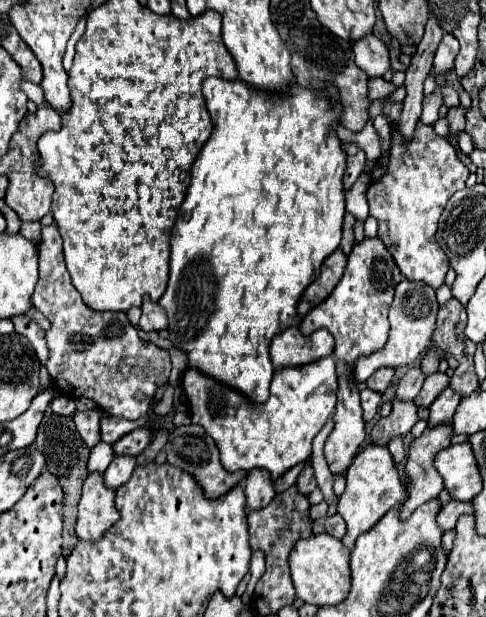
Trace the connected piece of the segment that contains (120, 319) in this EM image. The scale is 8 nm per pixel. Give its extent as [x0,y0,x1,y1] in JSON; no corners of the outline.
[32,223,172,419]

